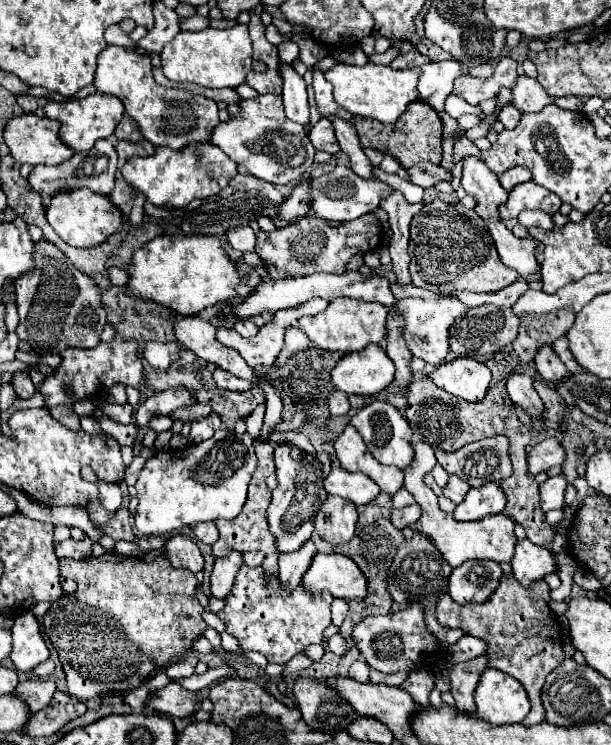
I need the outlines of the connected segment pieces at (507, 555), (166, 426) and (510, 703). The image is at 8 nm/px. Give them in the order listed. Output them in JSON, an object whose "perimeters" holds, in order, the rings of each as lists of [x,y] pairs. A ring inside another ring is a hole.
{"perimeters":[[[[418,438],[418,442],[414,442],[414,464],[410,464],[410,468],[404,470],[404,486],[406,490],[410,490],[416,498],[416,504],[422,508],[422,516],[420,520],[410,526],[412,530],[428,536],[432,540],[432,544],[436,544],[438,552],[444,556],[446,564],[450,564],[452,568],[460,566],[466,560],[494,560],[494,562],[510,562],[514,556],[514,544],[516,544],[516,536],[514,536],[514,520],[508,518],[506,514],[494,514],[494,516],[486,516],[482,520],[476,522],[456,522],[452,518],[452,514],[446,514],[438,508],[436,504],[436,494],[424,484],[424,474],[432,470],[432,466],[436,466],[436,456],[434,450],[422,442],[422,438]]],[[[154,416],[154,418],[150,420],[150,428],[156,430],[156,432],[170,430],[170,428],[172,428],[172,418],[170,418],[170,416]]],[[[486,668],[476,694],[476,716],[488,724],[518,724],[530,712],[530,700],[524,692],[524,686],[494,668]]]]}

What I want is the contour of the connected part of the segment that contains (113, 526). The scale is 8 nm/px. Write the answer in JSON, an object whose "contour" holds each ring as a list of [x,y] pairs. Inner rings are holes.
{"contour":[[[124,506],[124,508],[120,508],[120,510],[116,512],[114,520],[102,528],[102,530],[104,530],[104,534],[108,534],[110,538],[114,538],[116,542],[120,542],[120,540],[134,542],[134,540],[136,540],[136,536],[134,536],[134,532],[132,532],[132,528],[130,528],[130,522],[128,522],[128,516],[130,516],[130,514],[131,513],[128,512],[128,508],[126,508],[126,506]]]}

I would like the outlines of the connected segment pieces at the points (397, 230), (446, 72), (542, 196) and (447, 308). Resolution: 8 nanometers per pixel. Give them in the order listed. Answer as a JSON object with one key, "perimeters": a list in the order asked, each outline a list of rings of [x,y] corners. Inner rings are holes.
{"perimeters":[[[[392,192],[388,194],[380,208],[386,210],[388,222],[390,222],[390,256],[392,256],[392,270],[396,274],[396,284],[406,286],[412,284],[408,264],[408,242],[410,242],[410,220],[412,216],[422,208],[422,204],[408,204],[402,192]]],[[[456,60],[430,62],[422,66],[422,78],[418,82],[418,92],[426,104],[436,112],[444,110],[444,100],[452,94],[452,84],[462,76],[462,66]]],[[[530,180],[524,184],[516,184],[516,188],[512,188],[512,192],[508,194],[508,200],[500,204],[498,216],[502,222],[506,222],[510,218],[518,218],[522,210],[542,210],[546,214],[554,214],[558,212],[560,204],[562,202],[556,194],[548,192],[546,188]]],[[[404,298],[398,302],[398,310],[406,318],[404,338],[413,357],[422,358],[426,364],[440,366],[446,362],[446,356],[450,352],[448,338],[450,338],[450,326],[464,316],[466,308],[456,298],[436,298],[436,300],[420,300],[420,298]]]]}

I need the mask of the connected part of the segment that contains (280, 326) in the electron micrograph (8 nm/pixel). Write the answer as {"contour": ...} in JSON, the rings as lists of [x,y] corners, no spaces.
{"contour":[[[312,298],[312,300],[304,302],[302,306],[280,310],[280,312],[276,312],[276,316],[270,324],[259,329],[254,338],[242,338],[236,330],[226,330],[226,328],[218,328],[216,336],[222,344],[236,348],[240,352],[240,356],[252,368],[258,364],[272,364],[272,360],[276,360],[276,356],[280,354],[284,330],[288,328],[288,324],[296,324],[296,320],[306,314],[318,314],[326,306],[328,306],[326,300]]]}

